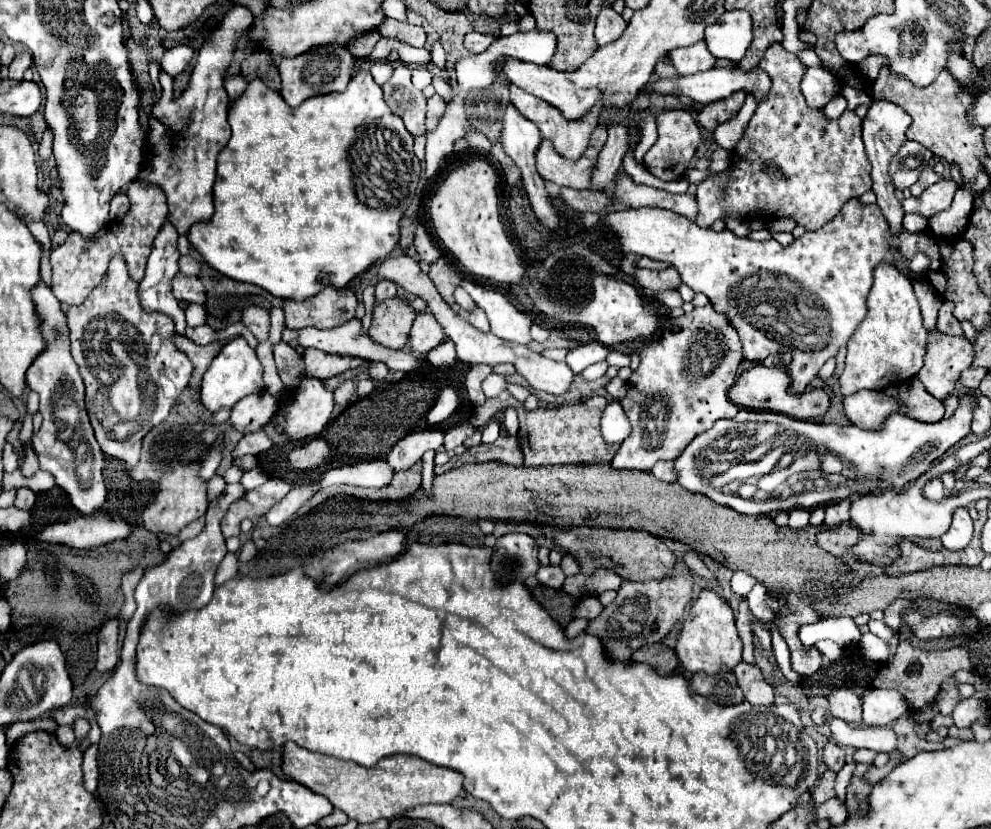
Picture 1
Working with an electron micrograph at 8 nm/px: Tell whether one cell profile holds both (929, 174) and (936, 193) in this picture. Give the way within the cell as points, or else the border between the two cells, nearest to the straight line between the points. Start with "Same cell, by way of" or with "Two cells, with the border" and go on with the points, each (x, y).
Two cells, with the border (912, 195), (919, 197), (929, 186), (931, 186), (931, 184), (936, 184), (937, 182), (939, 182), (939, 180), (942, 179)

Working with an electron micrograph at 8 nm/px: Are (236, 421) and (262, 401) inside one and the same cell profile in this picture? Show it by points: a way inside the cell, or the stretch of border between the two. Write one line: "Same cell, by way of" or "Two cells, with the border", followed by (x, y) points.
Same cell, by way of (250, 412)

